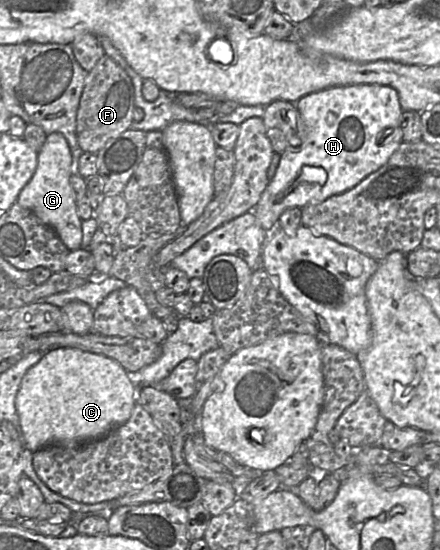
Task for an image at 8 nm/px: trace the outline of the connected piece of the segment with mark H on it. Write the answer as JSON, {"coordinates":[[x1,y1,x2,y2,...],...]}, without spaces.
{"coordinates":[[390,86,329,87,303,96,296,102,296,108,297,136,303,143,302,149,298,152,286,149,280,155,275,175,252,210,266,232,277,227,279,217,286,209,316,205,350,190,384,165,403,142,403,110,397,91]]}

